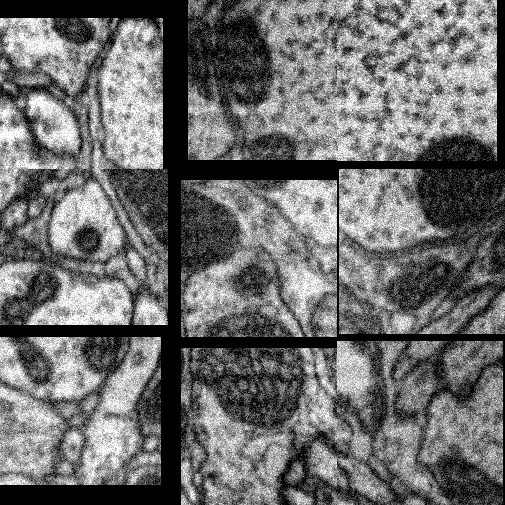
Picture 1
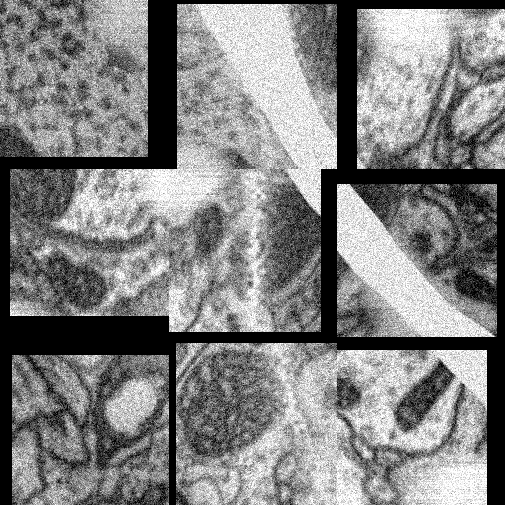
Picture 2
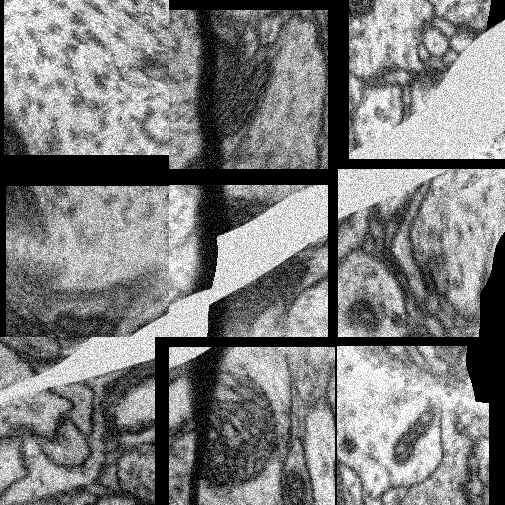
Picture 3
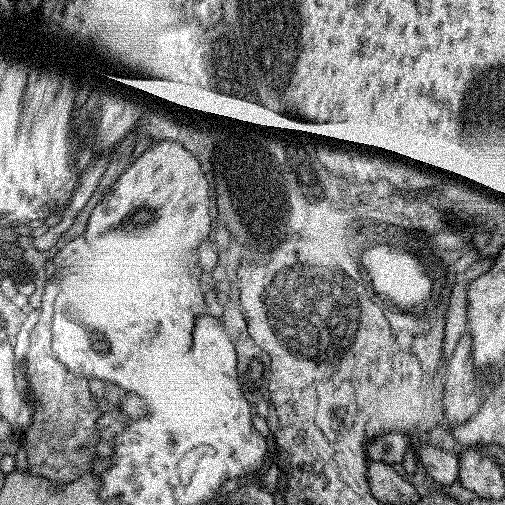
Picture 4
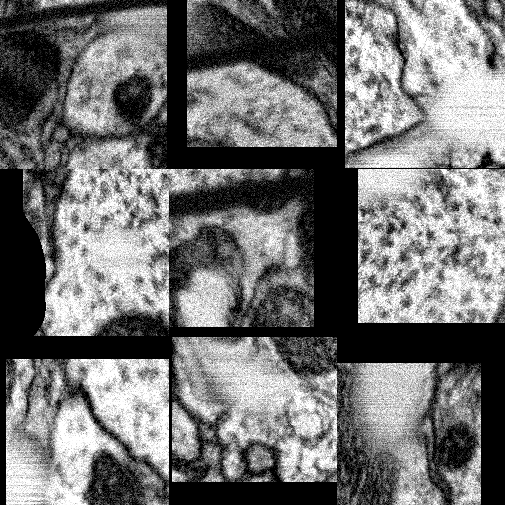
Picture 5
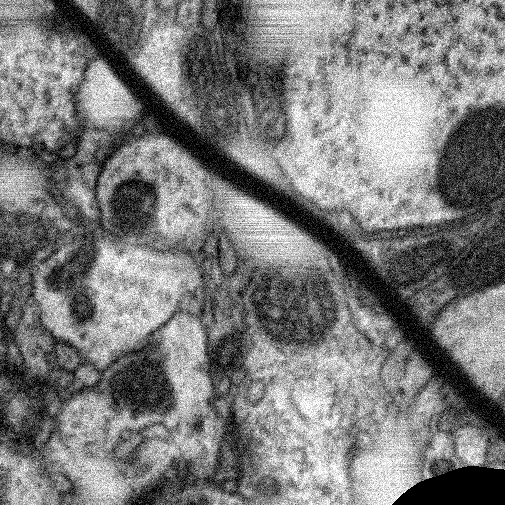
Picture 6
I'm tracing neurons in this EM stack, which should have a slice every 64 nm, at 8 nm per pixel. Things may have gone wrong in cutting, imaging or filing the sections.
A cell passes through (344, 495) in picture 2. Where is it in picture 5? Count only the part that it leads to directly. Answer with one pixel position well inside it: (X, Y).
(94, 489)

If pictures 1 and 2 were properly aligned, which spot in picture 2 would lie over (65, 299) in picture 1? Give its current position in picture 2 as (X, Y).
(452, 290)

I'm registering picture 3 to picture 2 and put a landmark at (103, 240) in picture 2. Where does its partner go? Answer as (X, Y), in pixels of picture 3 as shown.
(110, 289)

